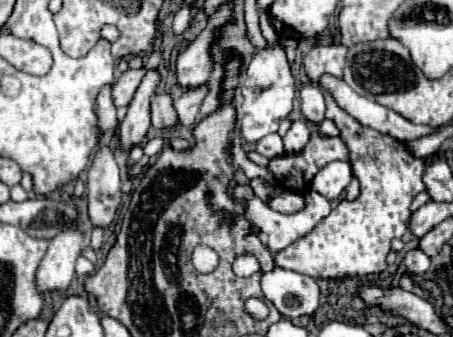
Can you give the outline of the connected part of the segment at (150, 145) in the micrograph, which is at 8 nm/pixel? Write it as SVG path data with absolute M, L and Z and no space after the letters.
M154 137L154 139L150 139L150 141L146 143L146 147L144 147L144 153L146 153L148 157L156 155L164 145L168 145L168 141L170 141L170 139L162 139L162 137Z

